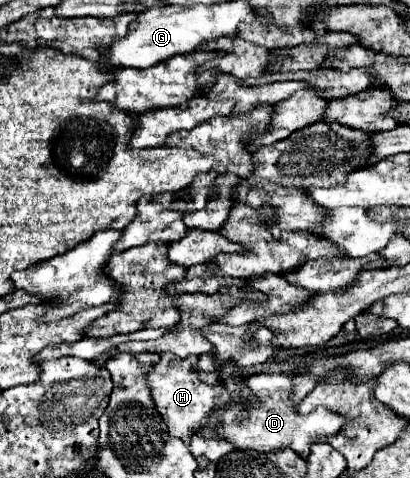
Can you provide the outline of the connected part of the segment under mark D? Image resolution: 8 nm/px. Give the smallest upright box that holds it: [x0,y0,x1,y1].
[218,373,346,459]

